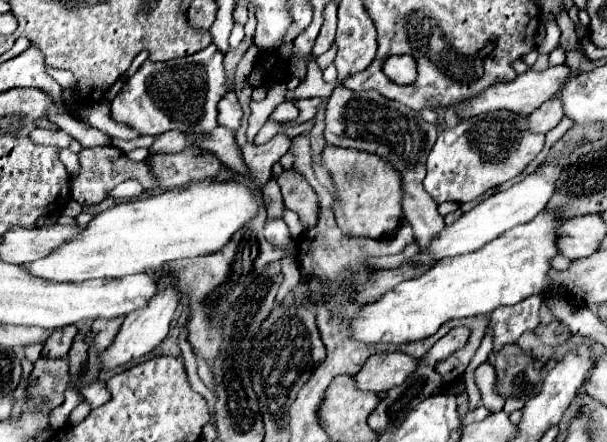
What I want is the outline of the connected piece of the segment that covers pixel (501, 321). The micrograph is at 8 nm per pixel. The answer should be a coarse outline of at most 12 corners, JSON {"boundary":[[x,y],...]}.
{"boundary":[[541,296],[491,314],[493,350],[541,324]]}

